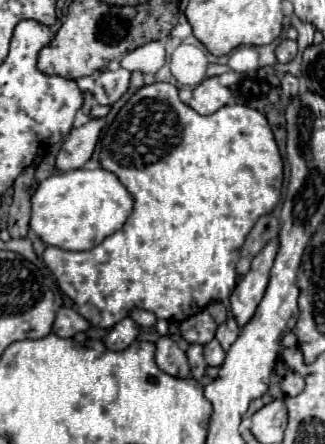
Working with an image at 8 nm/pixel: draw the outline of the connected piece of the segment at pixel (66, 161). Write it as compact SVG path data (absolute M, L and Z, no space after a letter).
M90 118L84 126L74 128L58 152L56 166L62 172L82 168L90 160L102 128L104 128L102 118Z

